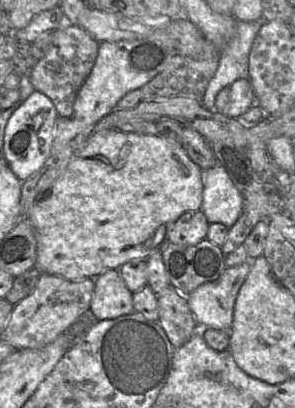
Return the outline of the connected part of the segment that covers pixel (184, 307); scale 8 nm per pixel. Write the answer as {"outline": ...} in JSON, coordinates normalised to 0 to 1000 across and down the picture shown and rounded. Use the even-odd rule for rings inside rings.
{"outline":[[[583,701],[536,728],[539,794],[593,853],[624,846],[678,806],[637,733]]]}

